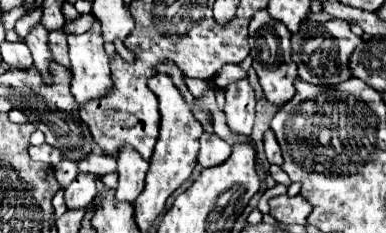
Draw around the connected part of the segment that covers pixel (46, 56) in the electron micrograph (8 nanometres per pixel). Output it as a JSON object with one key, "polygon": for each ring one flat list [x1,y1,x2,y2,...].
{"polygon":[[37,25,33,27,33,31,29,33,27,37,27,47,31,49,33,53,33,59,35,59,35,67,37,71,41,73,45,85,51,85,53,83,53,77,49,73,49,65,53,61,53,55,49,51,49,39,47,39,47,31,43,29,43,25]]}

